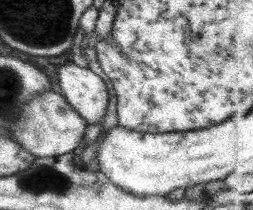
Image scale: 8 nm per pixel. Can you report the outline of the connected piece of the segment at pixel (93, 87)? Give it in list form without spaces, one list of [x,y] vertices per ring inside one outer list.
[[[73,62],[66,63],[58,69],[61,94],[67,102],[78,112],[88,124],[102,124],[109,104],[109,92],[101,77],[93,73],[89,67],[82,68]]]

